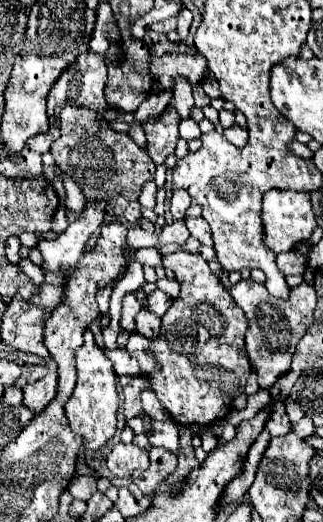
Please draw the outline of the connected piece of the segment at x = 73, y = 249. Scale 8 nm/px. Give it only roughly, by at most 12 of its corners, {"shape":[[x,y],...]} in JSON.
{"shape":[[88,202],[56,240],[40,240],[44,270],[72,274],[106,202]]}

